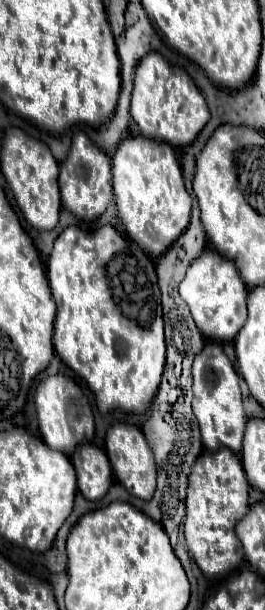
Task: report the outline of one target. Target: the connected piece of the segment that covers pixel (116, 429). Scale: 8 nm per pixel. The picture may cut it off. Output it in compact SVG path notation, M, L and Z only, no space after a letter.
M117 421L105 435L105 451L109 455L111 467L115 477L119 479L119 483L125 485L125 489L139 497L139 499L151 499L155 493L155 479L157 479L157 469L155 469L155 459L153 453L145 441L145 435L141 433L139 427L135 425L127 425Z

